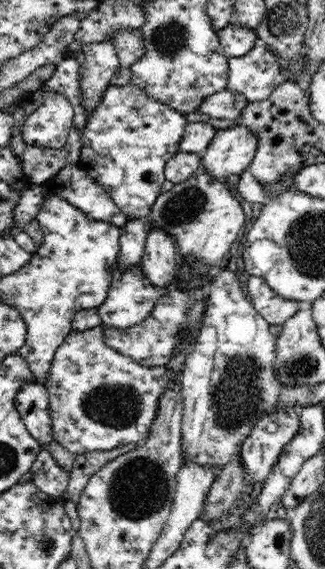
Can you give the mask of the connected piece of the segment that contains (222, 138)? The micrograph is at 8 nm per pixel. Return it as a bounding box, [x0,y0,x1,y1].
[200,124,259,179]

